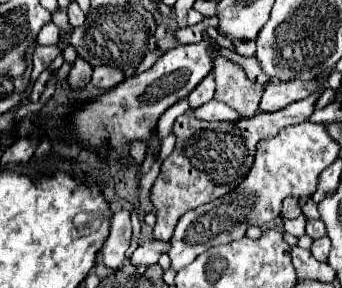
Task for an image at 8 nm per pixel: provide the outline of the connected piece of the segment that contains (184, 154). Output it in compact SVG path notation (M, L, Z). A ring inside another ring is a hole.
M326 74L318 78L318 88L304 100L292 102L278 112L258 112L252 118L242 118L238 122L204 122L190 114L178 116L174 122L176 146L172 154L162 162L160 174L150 190L150 200L156 212L154 238L168 242L182 214L232 192L250 170L256 144L264 138L276 136L278 130L282 130L288 124L306 122L314 112L322 88L326 88Z

